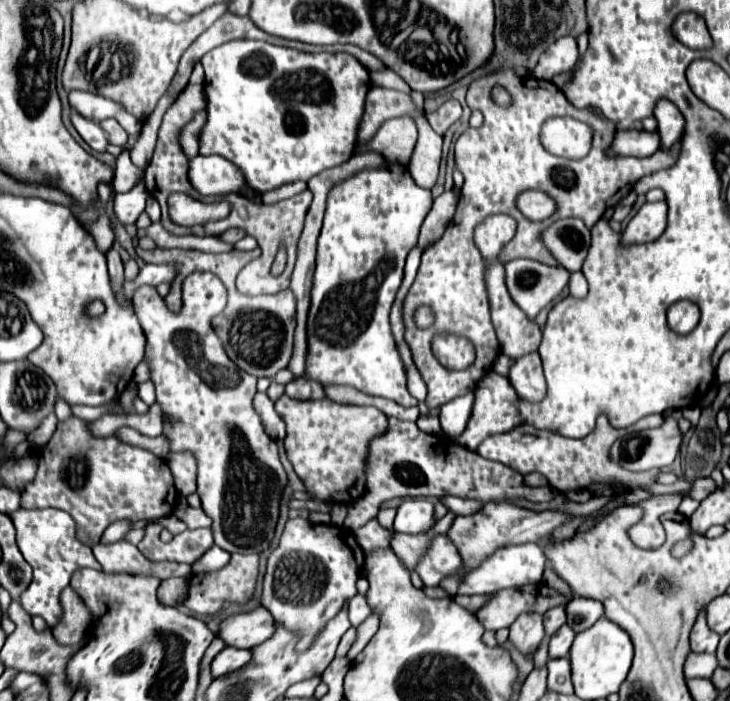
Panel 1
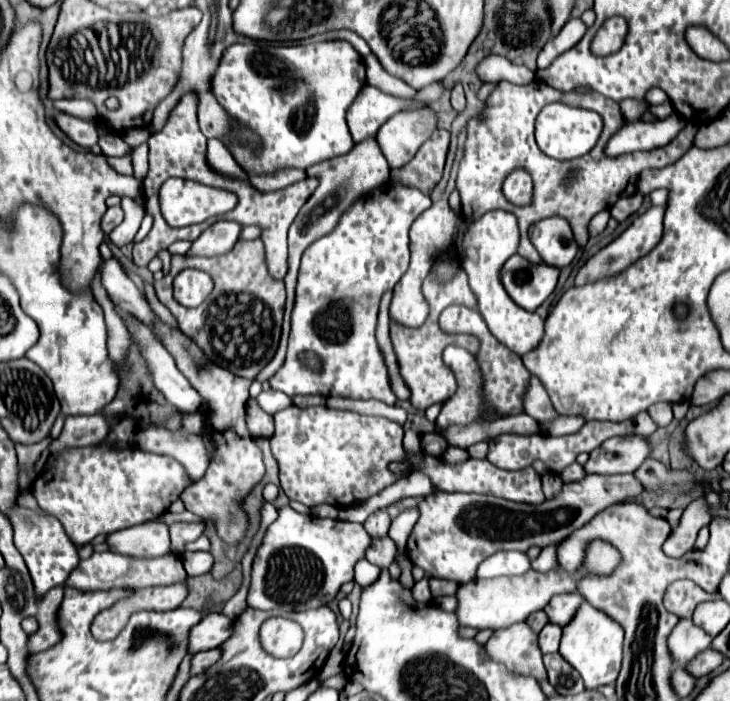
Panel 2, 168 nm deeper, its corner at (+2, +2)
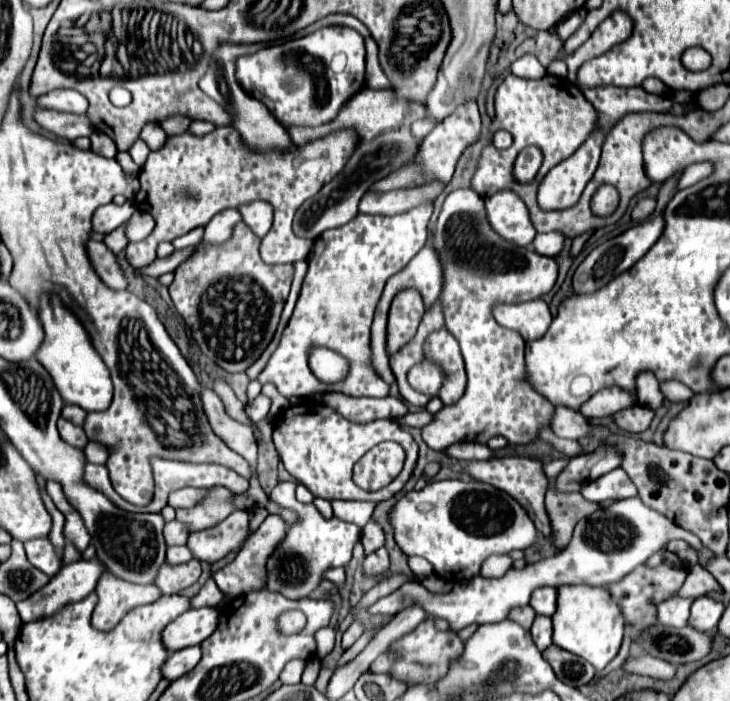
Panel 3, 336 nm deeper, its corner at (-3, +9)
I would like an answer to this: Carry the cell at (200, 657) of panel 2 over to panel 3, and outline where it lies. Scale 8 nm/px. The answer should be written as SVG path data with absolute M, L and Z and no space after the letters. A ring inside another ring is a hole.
M193 646L193 648L183 648L177 650L175 654L169 656L169 660L165 662L163 668L163 678L167 680L177 680L183 674L187 674L189 670L193 670L201 660L201 646Z

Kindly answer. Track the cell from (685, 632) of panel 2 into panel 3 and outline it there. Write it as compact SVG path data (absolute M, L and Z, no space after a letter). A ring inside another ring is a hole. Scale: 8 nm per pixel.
M671 598L671 600L665 600L659 604L659 620L661 624L665 626L671 626L671 628L685 628L689 626L687 620L689 620L689 606L692 605L694 599L692 598Z

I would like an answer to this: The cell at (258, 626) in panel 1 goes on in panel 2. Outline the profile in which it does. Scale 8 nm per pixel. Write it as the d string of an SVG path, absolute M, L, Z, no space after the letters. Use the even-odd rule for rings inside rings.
M208 613L188 633L188 653L220 647L220 643L226 641L230 633L232 633L232 619L228 619L222 613Z

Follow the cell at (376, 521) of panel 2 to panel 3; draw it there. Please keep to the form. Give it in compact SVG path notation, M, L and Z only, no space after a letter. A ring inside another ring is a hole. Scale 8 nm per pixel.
M369 520L367 526L363 528L363 548L365 548L365 554L375 552L383 544L385 544L385 530L375 520Z

